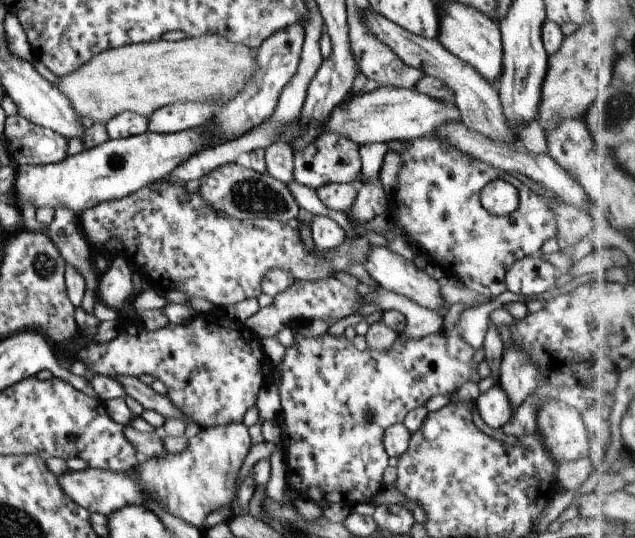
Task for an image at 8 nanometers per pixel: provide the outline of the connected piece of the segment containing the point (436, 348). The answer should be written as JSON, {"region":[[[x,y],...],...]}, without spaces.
{"region":[[[328,333],[320,337],[295,335],[292,347],[279,363],[282,381],[278,385],[281,413],[286,428],[283,432],[285,460],[287,463],[286,488],[325,507],[343,501],[354,507],[357,503],[370,502],[384,486],[382,476],[388,467],[383,437],[388,427],[402,424],[406,414],[434,395],[451,396],[464,383],[479,383],[480,373],[472,359],[475,351],[458,333],[439,333],[422,339],[404,339],[398,335],[388,351],[359,351],[342,334],[332,337]]]}

